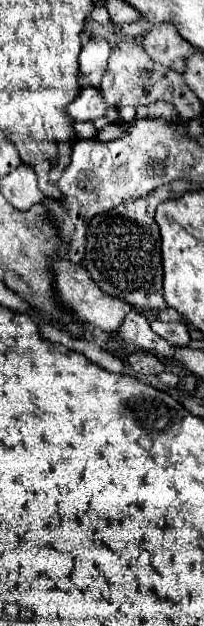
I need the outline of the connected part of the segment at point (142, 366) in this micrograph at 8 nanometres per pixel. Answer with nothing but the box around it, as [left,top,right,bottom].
[127,352,165,374]

